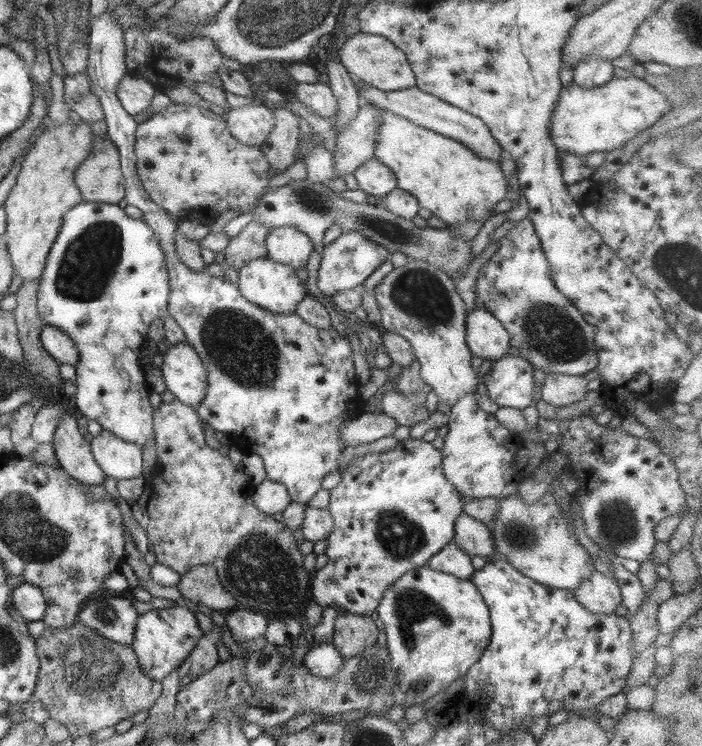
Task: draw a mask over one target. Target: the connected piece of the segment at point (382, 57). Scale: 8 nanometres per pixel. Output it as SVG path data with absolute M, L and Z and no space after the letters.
M360 31L346 39L346 42L338 48L338 54L342 66L352 76L374 88L392 91L406 90L406 88L416 86L415 74L406 55L384 36Z

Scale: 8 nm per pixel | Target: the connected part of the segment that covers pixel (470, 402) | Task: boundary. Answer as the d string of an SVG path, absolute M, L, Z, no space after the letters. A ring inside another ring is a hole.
M470 392L451 406L448 433L442 448L444 476L466 498L506 498L519 494L518 486L528 475L515 470L516 452L524 448L519 433L512 432L498 422L493 414L482 410L481 397Z

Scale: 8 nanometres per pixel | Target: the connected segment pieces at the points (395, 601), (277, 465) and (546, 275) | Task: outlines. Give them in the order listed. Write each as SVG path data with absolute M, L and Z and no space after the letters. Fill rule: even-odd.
M428 566L413 568L392 583L376 612L384 622L386 648L396 672L394 707L422 706L454 680L463 678L490 642L490 609L472 581Z
M114 6L102 11L100 15L91 19L91 30L89 32L89 50L88 50L88 66L86 68L86 73L88 73L88 79L90 79L90 91L92 93L96 93L98 95L98 99L100 99L100 105L102 105L102 111L104 114L104 119L102 122L102 133L109 137L114 144L116 144L116 148L118 148L118 152L120 154L120 164L121 170L123 172L124 179L124 188L125 194L124 199L127 204L131 204L132 206L136 206L142 210L142 214L144 214L144 222L152 228L152 230L156 234L156 238L158 238L158 242L160 242L160 246L162 246L164 250L164 256L166 256L166 261L168 264L168 274L170 276L170 294L167 304L167 310L169 316L178 324L178 327L184 332L186 338L186 344L188 344L199 356L206 367L207 371L207 388L205 389L205 398L202 400L202 403L199 403L196 406L196 412L202 422L206 422L212 426L217 432L225 432L229 435L231 444L235 445L243 454L254 452L264 461L264 467L266 471L266 478L268 480L273 480L274 482L278 482L280 484L284 484L287 488L288 494L293 502L298 502L298 504L307 504L308 500L312 500L312 496L318 492L318 490L322 489L322 480L326 474L330 474L330 472L334 472L336 467L339 465L339 461L342 457L343 451L347 448L347 445L340 439L340 428L348 422L348 420L352 420L352 418L356 416L360 416L360 414L364 414L365 411L362 409L363 399L361 398L361 394L359 390L362 389L361 384L356 378L353 356L354 352L352 352L352 346L347 338L344 336L340 336L340 334L334 330L334 328L330 328L329 330L320 330L305 322L298 314L273 314L272 312L261 308L260 306L248 302L242 293L240 293L240 289L237 284L228 282L226 279L222 279L222 277L218 278L216 276L209 275L208 272L196 272L192 269L188 268L182 261L180 261L180 257L178 257L178 253L176 253L176 243L174 243L174 234L176 234L177 225L172 221L170 215L156 203L153 203L148 196L148 193L144 190L142 183L140 182L140 177L138 177L138 171L136 171L136 153L134 152L134 144L136 144L136 128L138 128L139 123L134 120L135 116L130 115L121 105L119 98L116 94L116 90L120 84L120 80L126 76L126 45L124 45L124 29L122 29L122 25L118 23L118 19L114 17Z
M528 217L514 224L514 227L499 240L499 247L489 262L479 269L475 306L490 312L503 325L509 333L511 346L518 349L521 358L528 360L531 366L543 370L548 375L584 376L598 365L596 328L586 322L576 305L562 295L560 289L552 282L548 259L540 248L540 237L536 235L534 223Z

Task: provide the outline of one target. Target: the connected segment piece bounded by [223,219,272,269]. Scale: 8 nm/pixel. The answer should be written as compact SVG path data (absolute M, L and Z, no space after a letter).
M256 219L250 221L240 233L229 240L224 251L223 265L240 269L248 261L266 257L266 247L264 247L265 237L272 228L258 223Z

